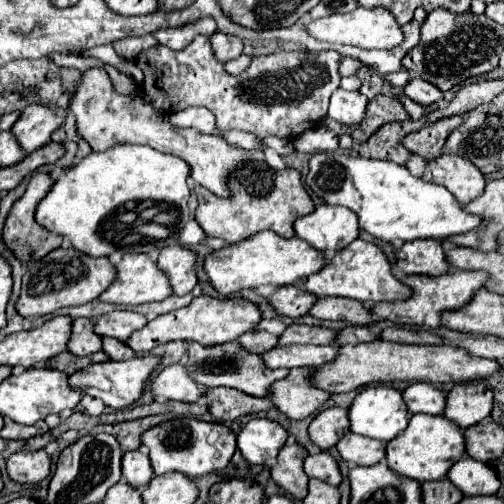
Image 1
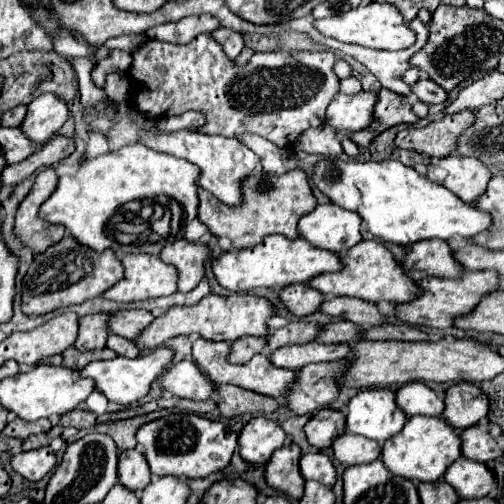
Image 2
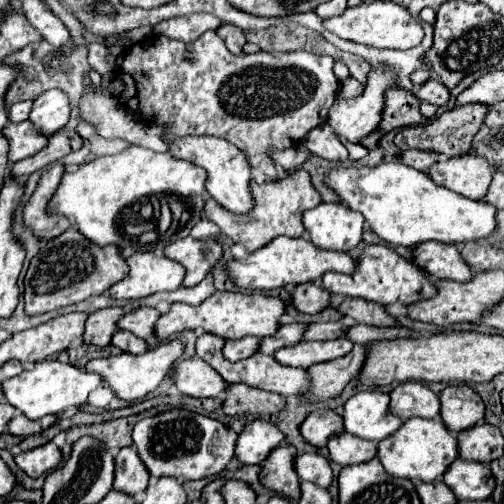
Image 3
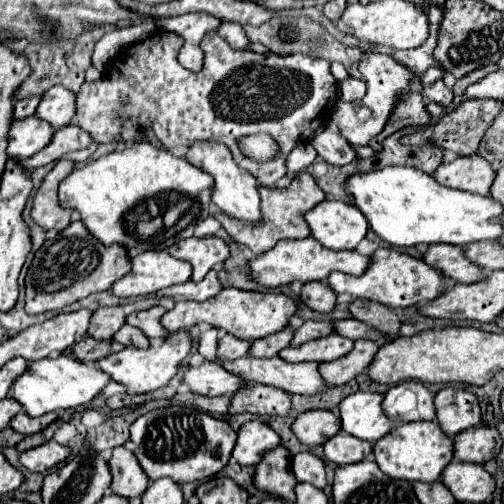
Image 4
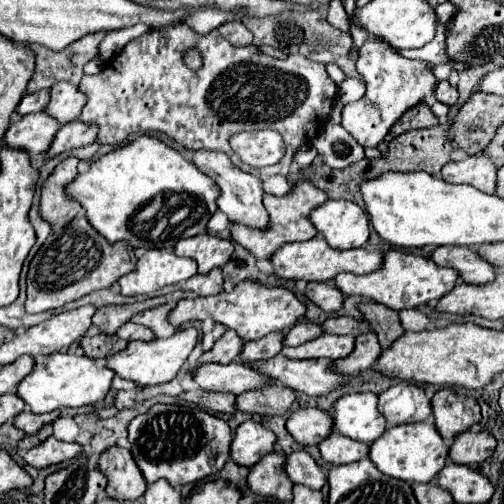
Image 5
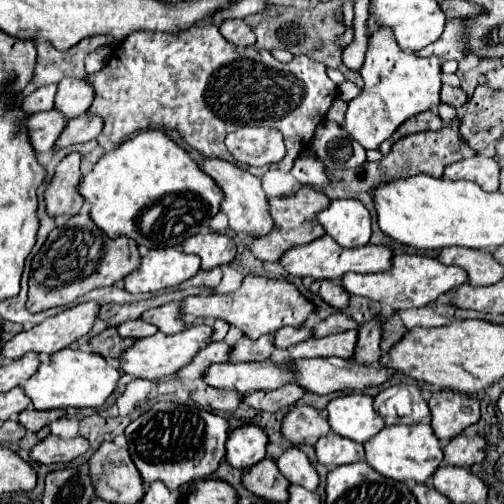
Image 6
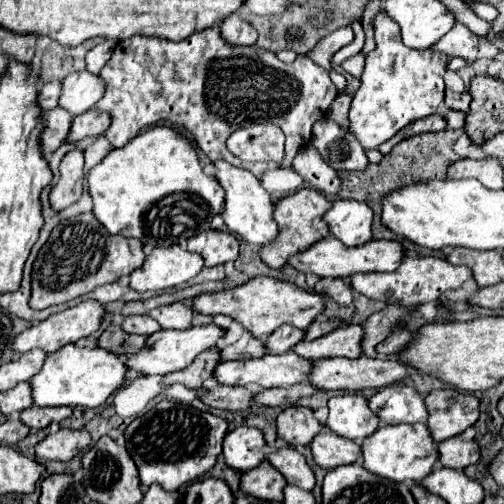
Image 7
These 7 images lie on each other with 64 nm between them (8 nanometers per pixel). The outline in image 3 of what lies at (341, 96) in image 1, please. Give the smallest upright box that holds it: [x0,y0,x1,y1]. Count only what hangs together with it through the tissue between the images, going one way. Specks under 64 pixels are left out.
[328,68,396,142]

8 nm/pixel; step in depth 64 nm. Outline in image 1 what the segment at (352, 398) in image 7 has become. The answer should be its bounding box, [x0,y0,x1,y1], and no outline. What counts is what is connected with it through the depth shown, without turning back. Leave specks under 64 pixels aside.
[350,384,408,442]

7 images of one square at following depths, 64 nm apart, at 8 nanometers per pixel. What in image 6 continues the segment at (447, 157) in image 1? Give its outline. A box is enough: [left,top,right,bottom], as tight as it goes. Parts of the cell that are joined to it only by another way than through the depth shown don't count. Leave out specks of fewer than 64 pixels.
[444,156,500,192]

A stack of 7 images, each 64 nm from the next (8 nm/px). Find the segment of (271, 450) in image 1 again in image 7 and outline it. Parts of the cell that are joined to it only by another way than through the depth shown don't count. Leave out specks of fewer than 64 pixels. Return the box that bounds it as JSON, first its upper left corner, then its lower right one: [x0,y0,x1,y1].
[224,426,264,472]

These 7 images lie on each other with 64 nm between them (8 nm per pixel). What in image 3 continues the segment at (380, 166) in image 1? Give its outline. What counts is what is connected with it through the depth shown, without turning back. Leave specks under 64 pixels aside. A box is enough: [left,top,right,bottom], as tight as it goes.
[324,162,496,246]

